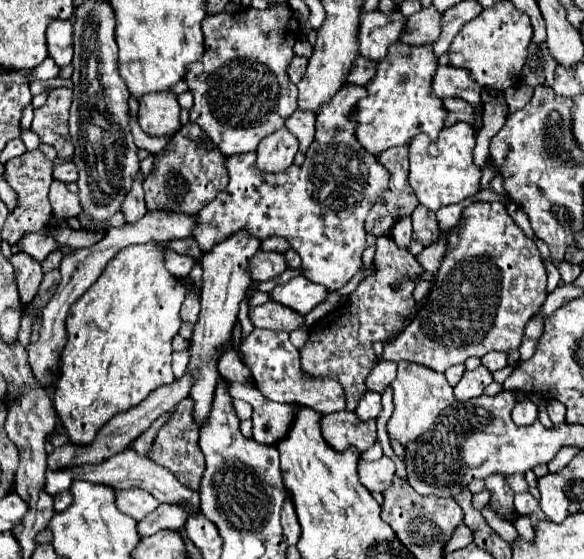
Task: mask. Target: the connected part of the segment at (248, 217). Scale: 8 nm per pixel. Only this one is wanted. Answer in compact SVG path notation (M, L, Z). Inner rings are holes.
M344 86L332 96L332 100L328 100L316 110L316 136L314 142L310 144L310 150L306 152L306 160L302 166L292 164L288 170L266 174L256 168L256 152L234 154L226 158L224 166L230 178L226 190L220 192L210 204L206 204L196 214L196 226L192 230L192 236L198 242L202 254L208 254L218 242L224 242L228 236L240 230L246 230L258 240L282 236L284 240L290 242L290 248L294 248L302 258L304 278L322 284L328 292L334 292L348 284L354 278L354 274L358 274L364 268L362 254L368 246L364 220L374 202L380 198L382 190L386 190L388 182L386 168L372 154L368 154L354 138L354 122L350 120L350 114L354 112L356 102L364 96L366 88Z

